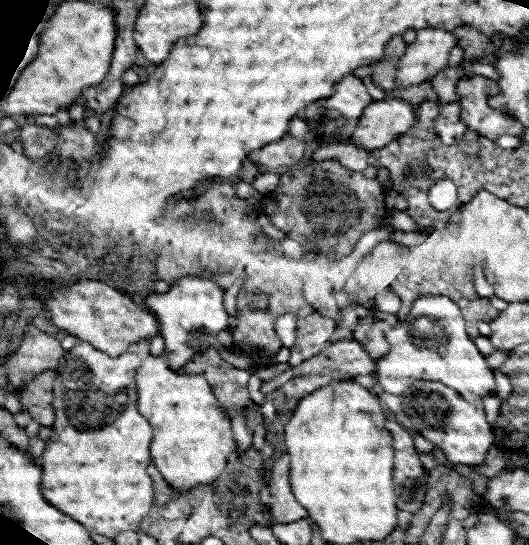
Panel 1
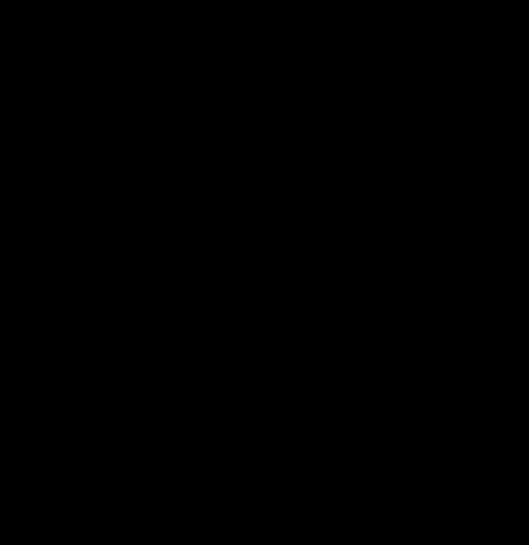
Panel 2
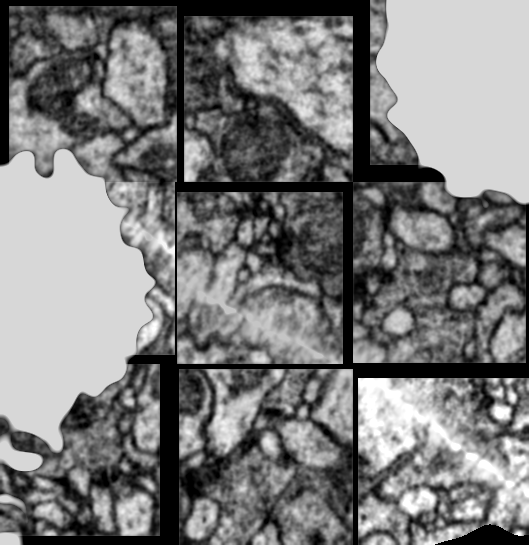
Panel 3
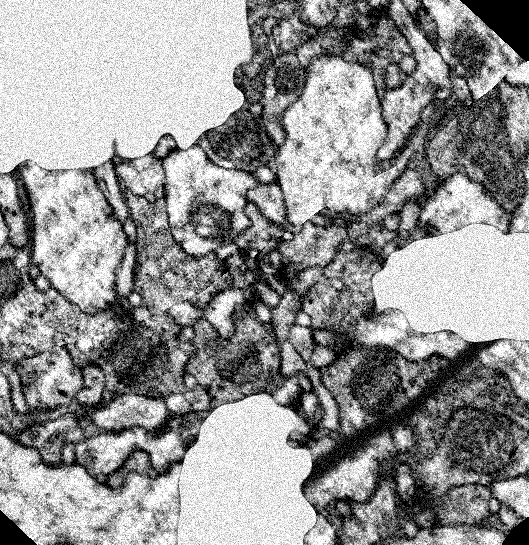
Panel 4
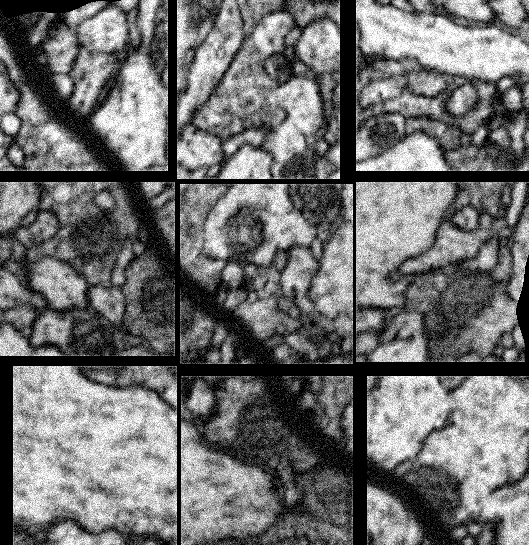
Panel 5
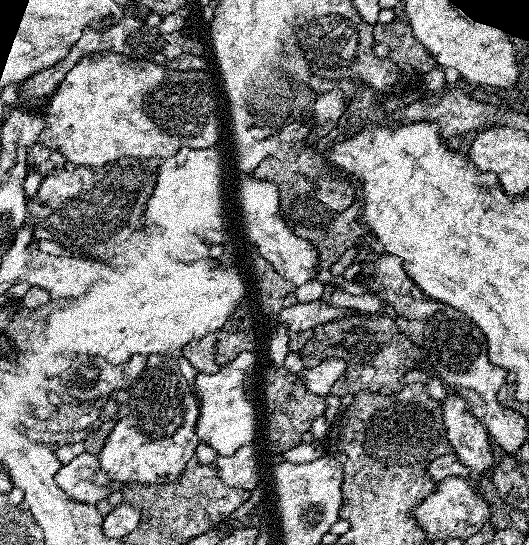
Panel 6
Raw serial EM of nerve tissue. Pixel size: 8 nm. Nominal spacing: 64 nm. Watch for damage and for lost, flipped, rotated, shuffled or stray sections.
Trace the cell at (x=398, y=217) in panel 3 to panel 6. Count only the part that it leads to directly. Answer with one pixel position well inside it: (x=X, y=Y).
(x=466, y=434)

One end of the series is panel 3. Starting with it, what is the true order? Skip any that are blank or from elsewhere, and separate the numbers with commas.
3, 1, 5, 4, 6

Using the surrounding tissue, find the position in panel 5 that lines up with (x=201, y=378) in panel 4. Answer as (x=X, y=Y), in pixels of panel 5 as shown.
(x=126, y=291)

